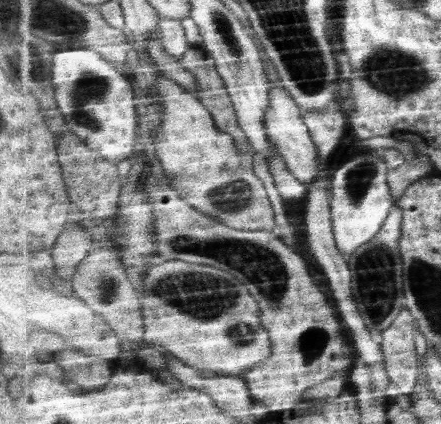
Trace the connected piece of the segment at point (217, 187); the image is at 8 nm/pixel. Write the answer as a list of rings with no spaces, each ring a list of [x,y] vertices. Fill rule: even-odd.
[[[159,78],[163,105],[163,124],[157,130],[156,156],[161,160],[171,186],[185,200],[209,216],[239,230],[277,229],[277,214],[265,182],[255,172],[253,152],[243,153],[235,135],[223,131],[215,123],[214,113],[198,96],[168,78]]]

